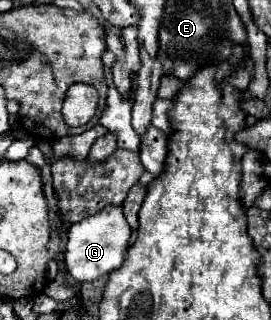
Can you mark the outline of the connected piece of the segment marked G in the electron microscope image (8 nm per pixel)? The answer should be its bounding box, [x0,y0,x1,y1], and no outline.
[65,205,131,283]

